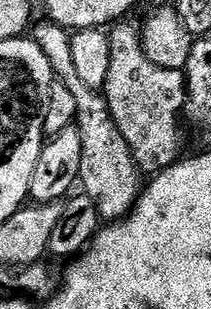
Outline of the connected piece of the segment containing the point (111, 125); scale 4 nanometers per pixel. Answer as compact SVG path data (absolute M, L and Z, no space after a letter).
M46 23L32 30L32 40L37 42L50 60L51 72L73 94L77 102L76 128L82 139L81 185L84 185L86 196L91 197L98 205L100 218L105 221L122 220L128 215L132 205L138 201L143 187L141 170L129 149L121 129L109 111L106 96L90 87L77 72L72 57L70 32L60 25Z

